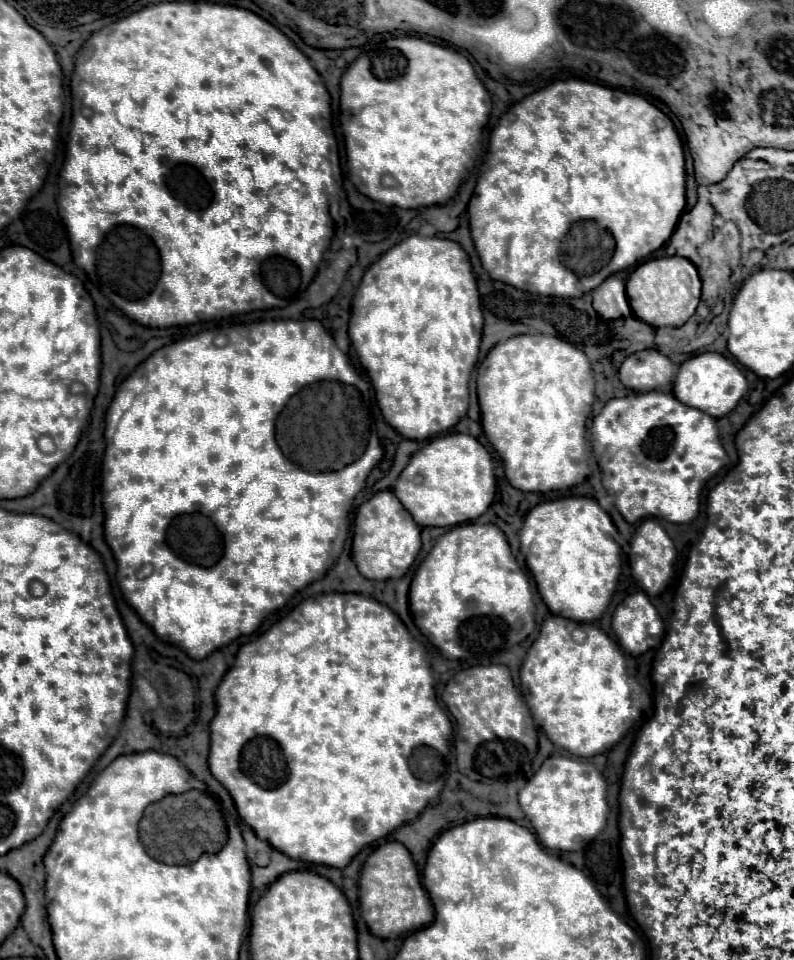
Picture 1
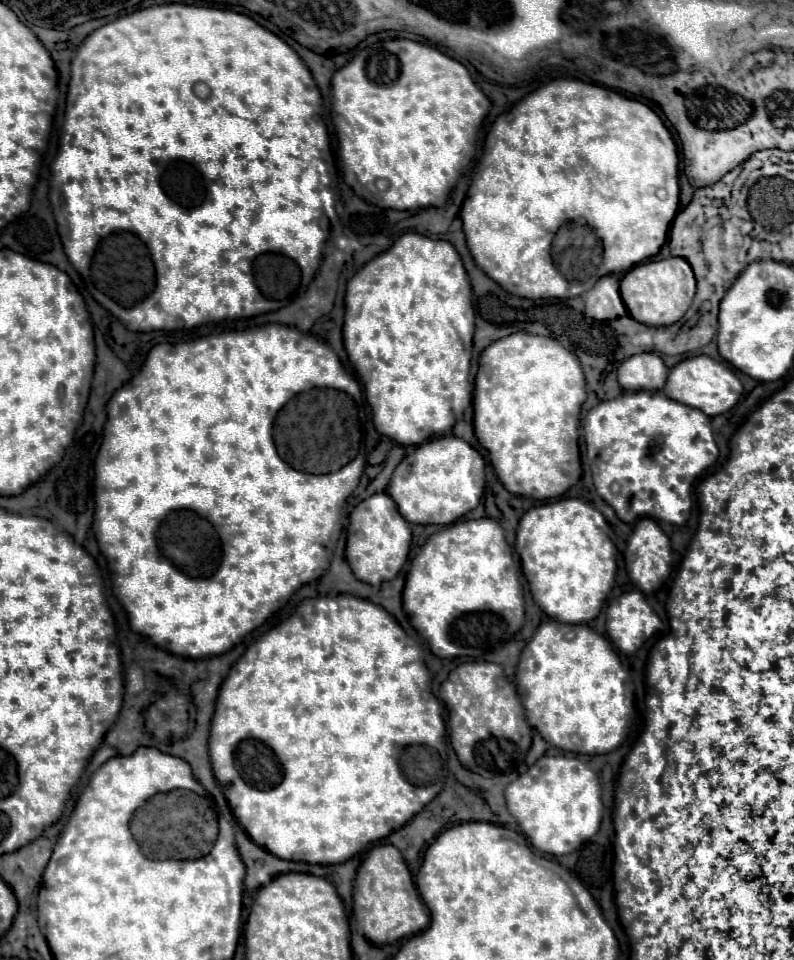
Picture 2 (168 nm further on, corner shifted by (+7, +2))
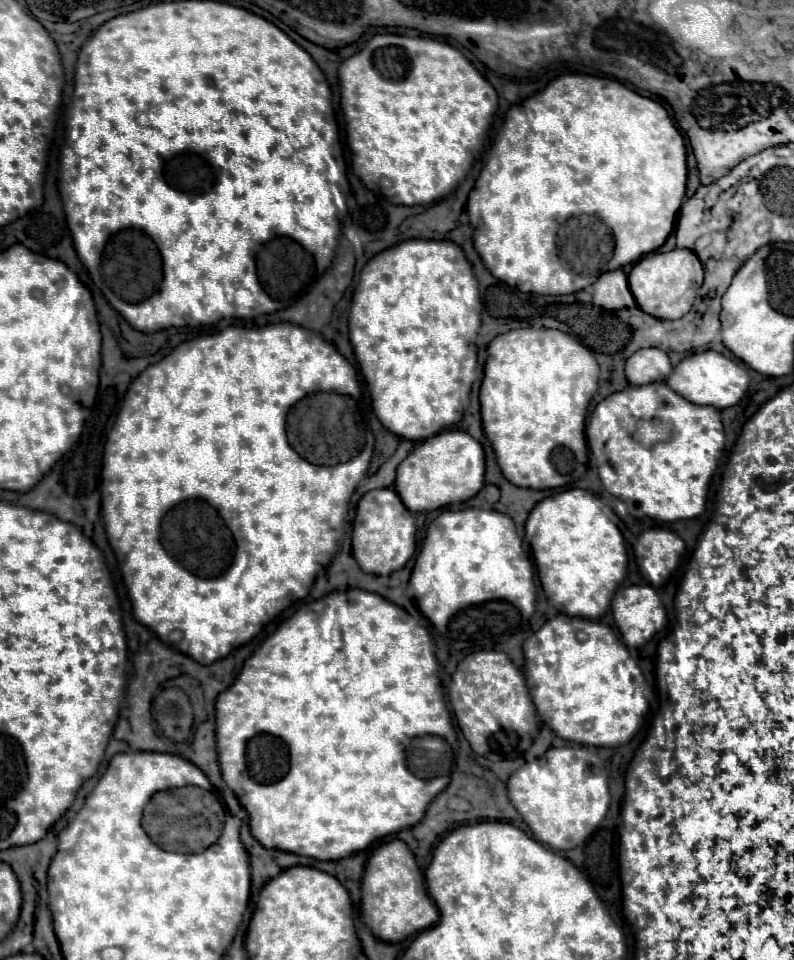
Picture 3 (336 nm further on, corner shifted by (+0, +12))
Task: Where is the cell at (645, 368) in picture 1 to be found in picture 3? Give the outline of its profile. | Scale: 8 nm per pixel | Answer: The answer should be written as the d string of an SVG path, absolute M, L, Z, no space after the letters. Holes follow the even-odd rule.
M643 348L637 350L625 364L625 376L629 384L651 384L661 382L671 374L669 356L659 348Z

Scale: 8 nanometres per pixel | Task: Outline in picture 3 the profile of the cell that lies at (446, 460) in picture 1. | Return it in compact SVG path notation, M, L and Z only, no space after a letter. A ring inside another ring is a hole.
M447 430L421 442L397 466L395 490L409 512L437 510L447 504L459 504L473 498L483 488L485 456L481 444L463 430Z

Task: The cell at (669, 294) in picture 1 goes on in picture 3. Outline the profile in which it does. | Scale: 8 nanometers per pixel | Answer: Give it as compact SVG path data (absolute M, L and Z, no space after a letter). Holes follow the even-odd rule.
M671 250L671 252L655 252L643 256L633 270L629 272L629 288L639 304L639 308L655 318L663 320L677 320L683 318L703 284L703 268L697 256L691 250Z

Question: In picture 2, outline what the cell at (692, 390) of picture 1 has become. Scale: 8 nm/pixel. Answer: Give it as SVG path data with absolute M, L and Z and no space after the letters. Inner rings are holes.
M700 354L694 358L686 358L680 364L676 364L670 374L668 382L664 388L664 394L676 402L682 402L686 406L698 408L708 416L718 416L726 410L730 410L734 404L737 404L744 391L743 385L736 374L722 362Z

